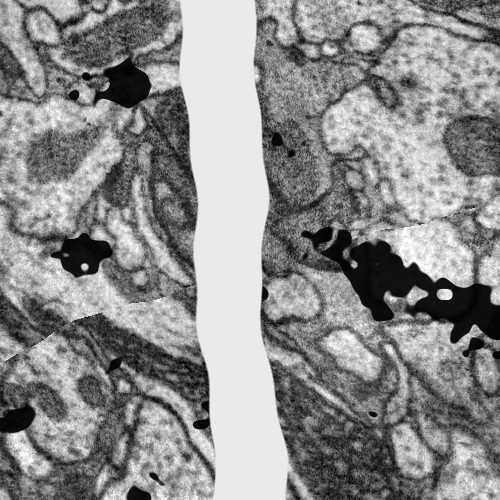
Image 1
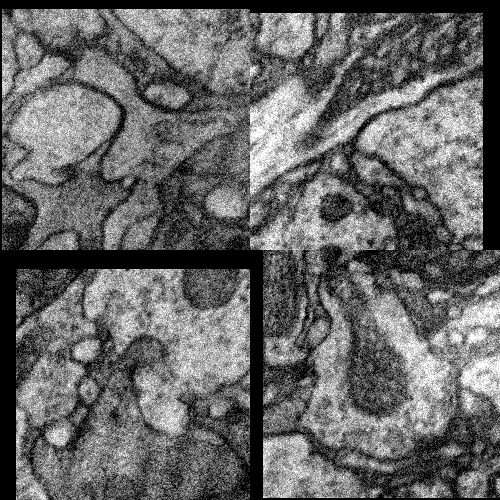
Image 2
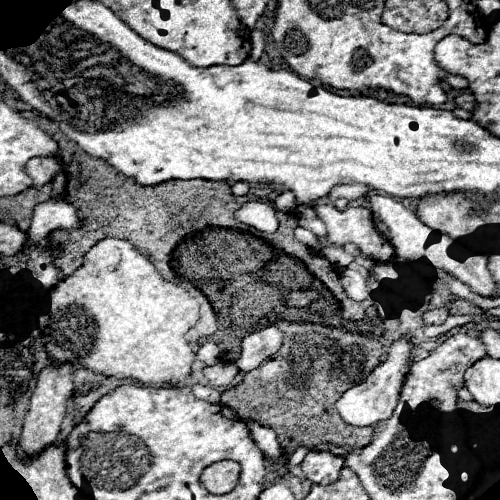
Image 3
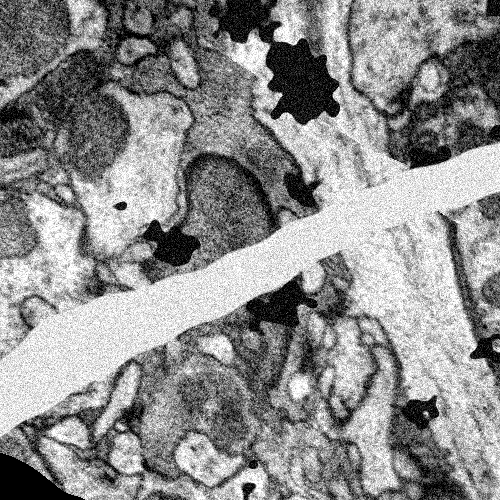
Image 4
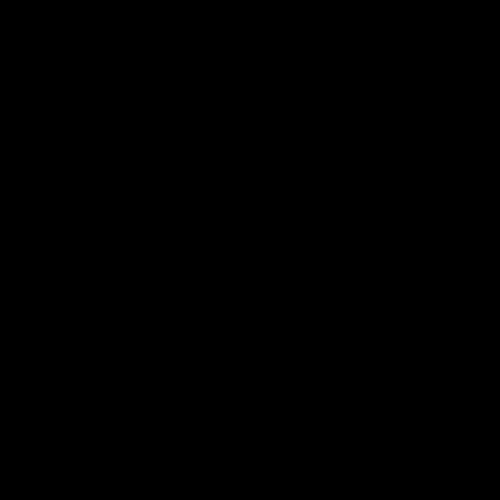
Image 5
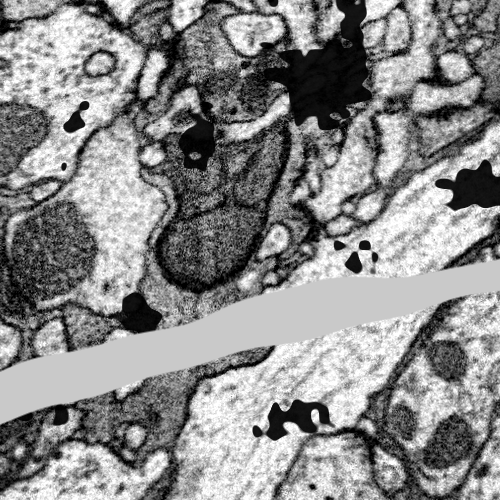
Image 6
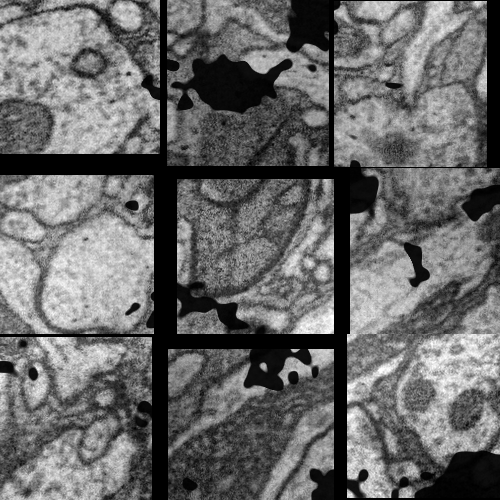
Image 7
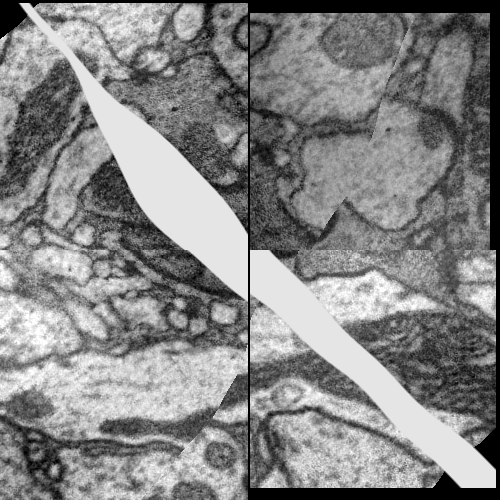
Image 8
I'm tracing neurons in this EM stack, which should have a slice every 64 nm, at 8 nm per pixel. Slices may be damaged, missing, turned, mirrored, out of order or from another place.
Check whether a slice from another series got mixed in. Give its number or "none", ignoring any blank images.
none

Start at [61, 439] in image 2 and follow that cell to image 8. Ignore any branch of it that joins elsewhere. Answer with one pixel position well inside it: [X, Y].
[44, 87]

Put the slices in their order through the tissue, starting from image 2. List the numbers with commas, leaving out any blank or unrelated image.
2, 1, 7, 8, 3, 4, 6

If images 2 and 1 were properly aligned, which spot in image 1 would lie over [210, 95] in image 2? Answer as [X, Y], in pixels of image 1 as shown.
[499, 403]

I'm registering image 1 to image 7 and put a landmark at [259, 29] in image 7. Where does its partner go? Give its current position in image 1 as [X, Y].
[176, 39]

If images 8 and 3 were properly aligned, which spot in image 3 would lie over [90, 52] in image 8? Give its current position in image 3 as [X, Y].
[376, 481]

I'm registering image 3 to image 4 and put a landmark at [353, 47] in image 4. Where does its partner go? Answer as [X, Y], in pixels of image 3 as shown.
[168, 50]

